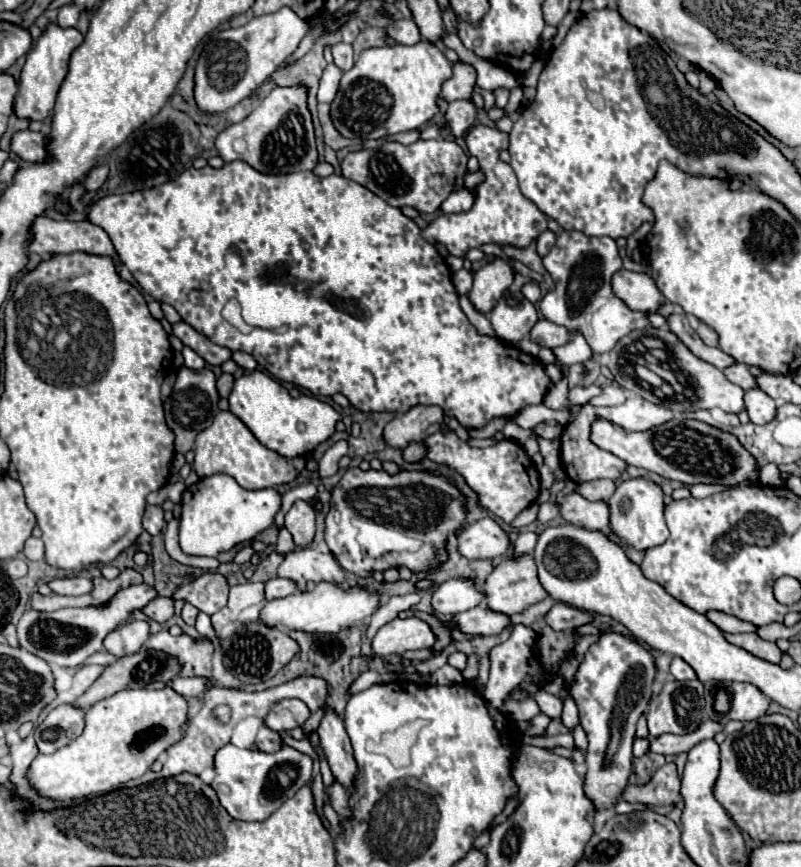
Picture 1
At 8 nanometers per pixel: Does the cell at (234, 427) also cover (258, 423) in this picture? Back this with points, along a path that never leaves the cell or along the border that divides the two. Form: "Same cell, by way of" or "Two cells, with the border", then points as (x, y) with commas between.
Two cells, with the border (229, 411), (234, 416), (240, 418), (250, 429), (250, 432), (264, 446), (270, 447), (270, 450), (275, 450), (286, 458), (305, 457)

